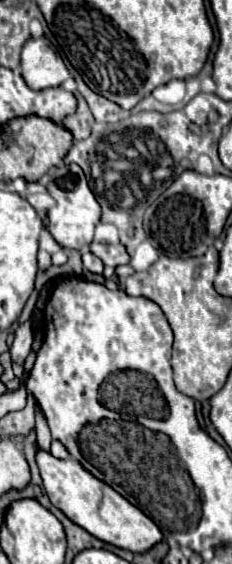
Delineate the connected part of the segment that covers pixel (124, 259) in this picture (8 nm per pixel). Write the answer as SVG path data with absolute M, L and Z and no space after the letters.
M122 243L116 245L90 245L90 251L102 259L104 265L108 267L118 267L118 265L128 265L130 263L130 255L126 251L126 247Z

